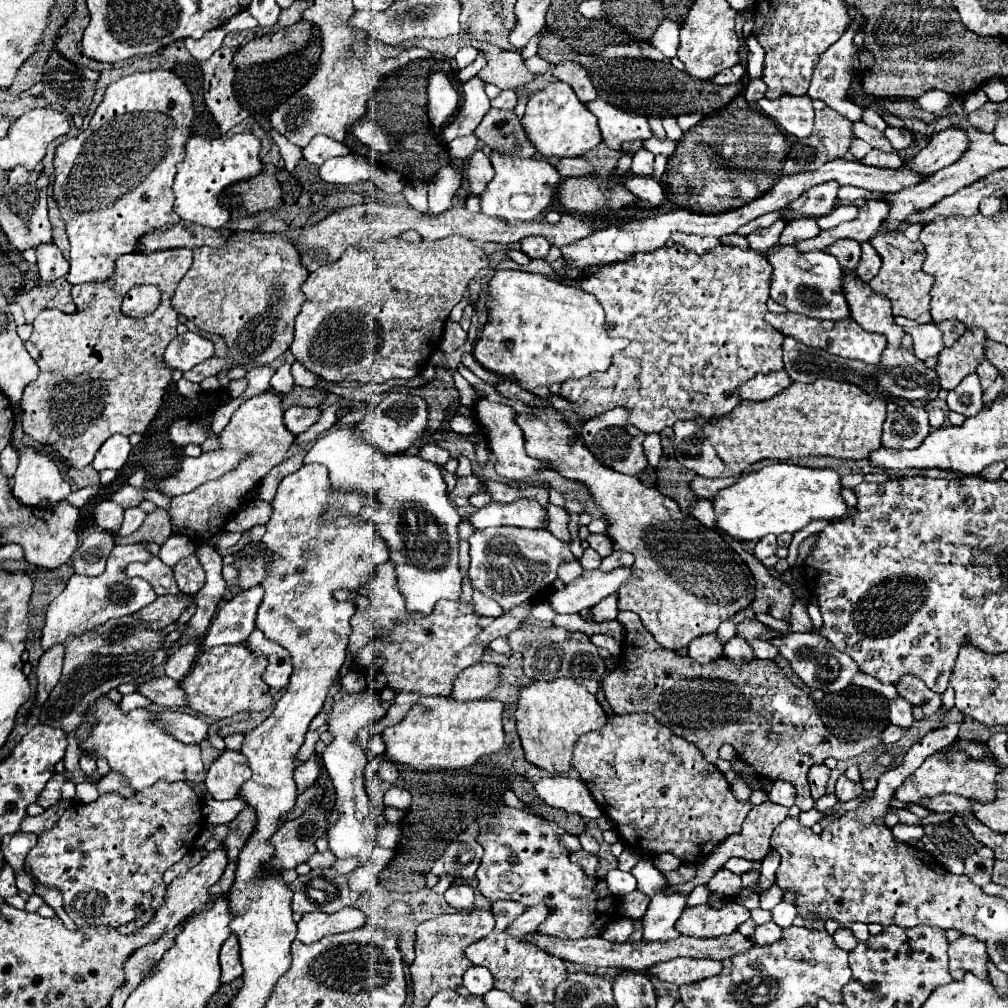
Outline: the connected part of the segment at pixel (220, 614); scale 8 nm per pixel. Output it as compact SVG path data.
M261 585L239 593L237 597L219 605L207 633L201 639L201 649L213 649L217 645L245 643L249 633L255 629L253 615L263 599Z

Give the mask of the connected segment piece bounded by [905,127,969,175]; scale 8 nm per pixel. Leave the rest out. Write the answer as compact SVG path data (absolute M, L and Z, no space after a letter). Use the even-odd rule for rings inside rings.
M949 127L945 131L935 133L929 145L921 149L909 163L905 163L905 167L913 167L915 171L921 171L923 175L933 175L936 171L961 159L967 149L969 149L967 131Z

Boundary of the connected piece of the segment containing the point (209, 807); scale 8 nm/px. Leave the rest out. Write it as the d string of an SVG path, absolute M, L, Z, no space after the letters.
M239 797L233 799L225 799L225 801L217 801L217 799L205 799L203 803L203 811L205 811L205 821L207 823L229 823L233 821L241 809L245 809L245 801Z

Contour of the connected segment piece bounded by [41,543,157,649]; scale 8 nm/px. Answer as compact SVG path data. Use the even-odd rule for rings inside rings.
M141 543L115 545L115 549L111 551L111 555L107 559L107 569L105 569L103 575L99 575L99 577L71 575L65 591L59 597L55 597L51 601L51 605L47 607L45 627L43 627L43 637L41 637L43 649L47 649L53 643L65 643L65 639L69 635L81 635L81 633L105 623L107 619L137 613L137 611L145 609L149 603L153 603L153 599L157 595L153 593L151 585L141 577L129 579L125 575L127 563L147 561L149 557L151 557L151 553Z

